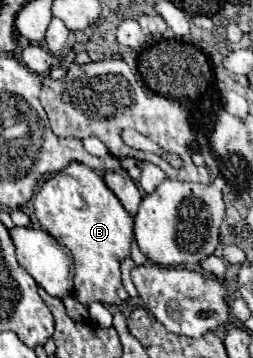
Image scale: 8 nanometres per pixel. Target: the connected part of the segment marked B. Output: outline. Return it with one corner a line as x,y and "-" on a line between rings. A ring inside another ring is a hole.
78,162
68,164
44,182
34,200
34,208
42,228
72,252
76,266
74,296
82,306
88,308
92,302
118,306
130,298
122,286
120,262
126,259
126,254
130,256
134,220
96,170

